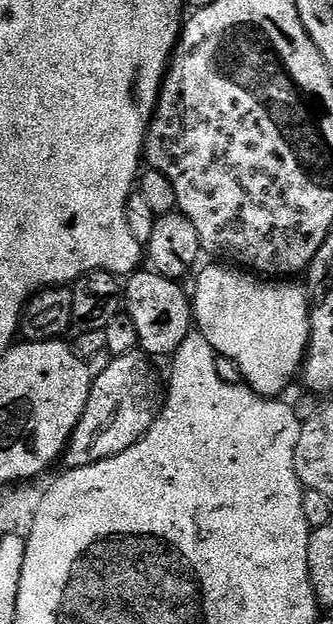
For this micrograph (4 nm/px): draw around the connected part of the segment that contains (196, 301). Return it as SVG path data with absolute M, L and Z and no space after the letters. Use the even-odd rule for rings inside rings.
M217 261L210 263L213 263L210 267L202 266L196 272L197 284L191 287L196 330L207 337L209 345L220 358L230 359L235 361L235 365L239 365L241 378L252 391L266 397L284 396L289 382L296 375L298 378L305 362L305 352L309 350L311 299L306 288L302 284L301 288L297 281L278 281L233 265L222 265Z

